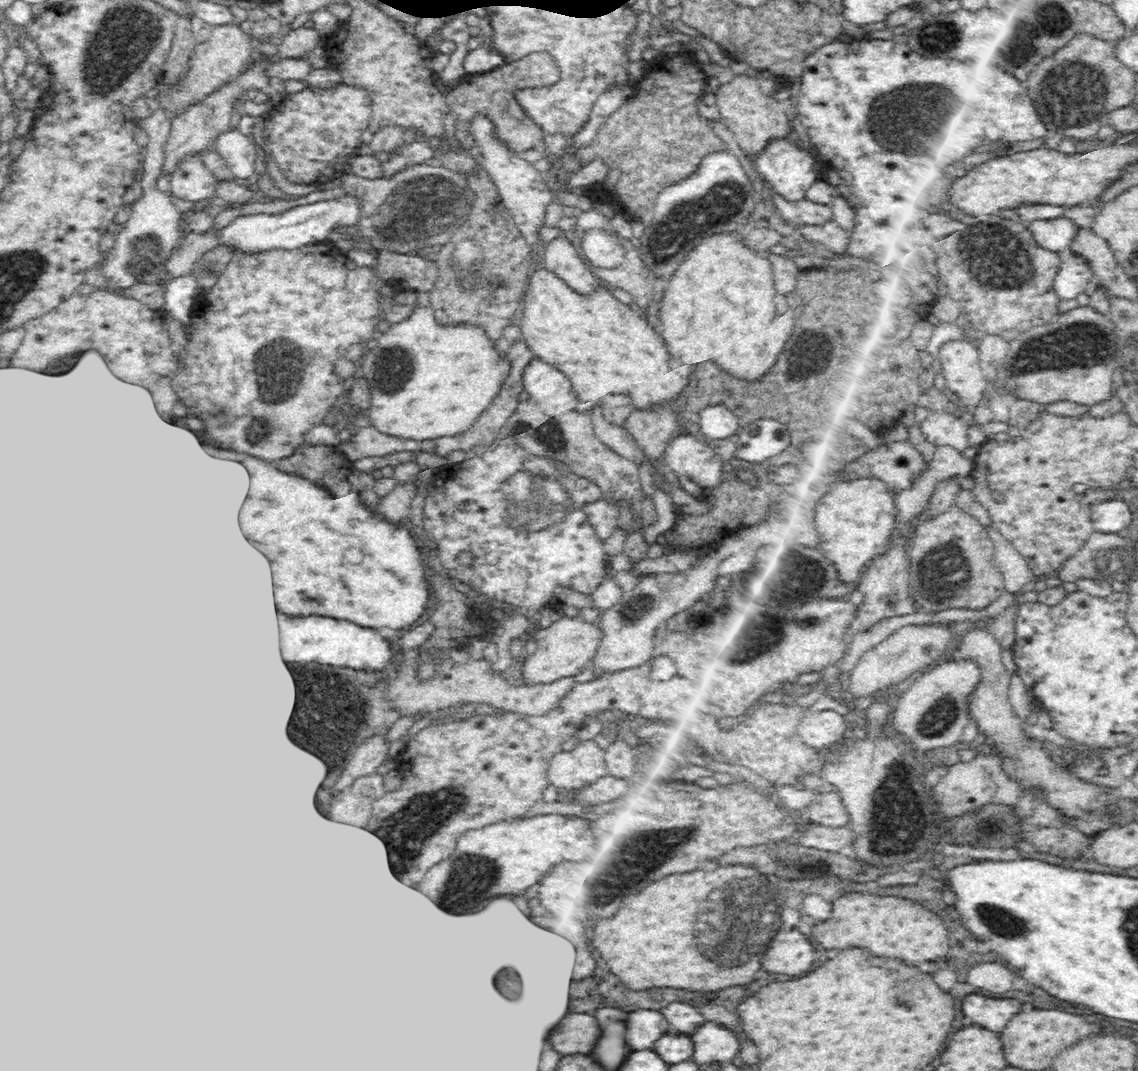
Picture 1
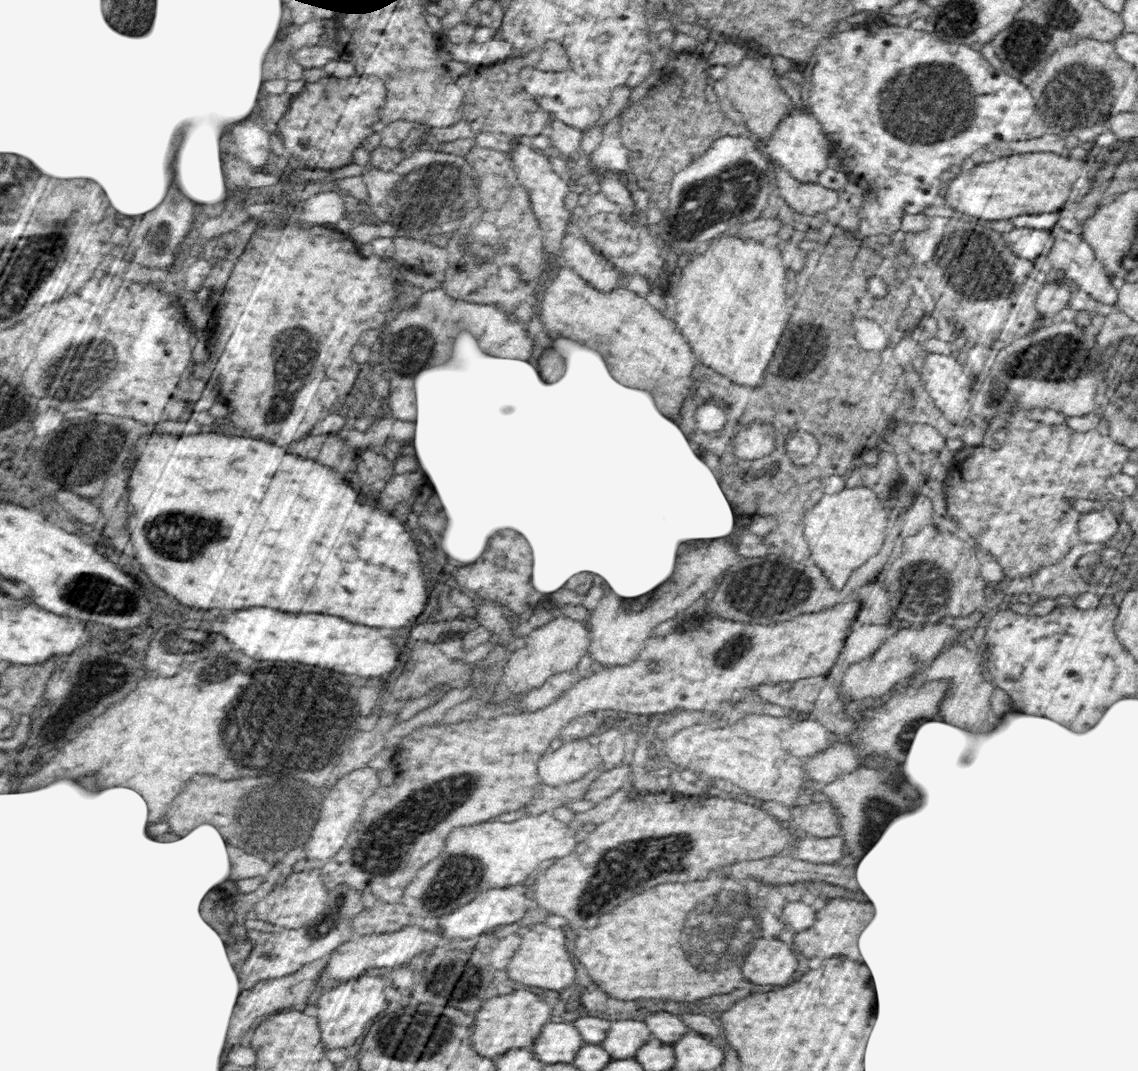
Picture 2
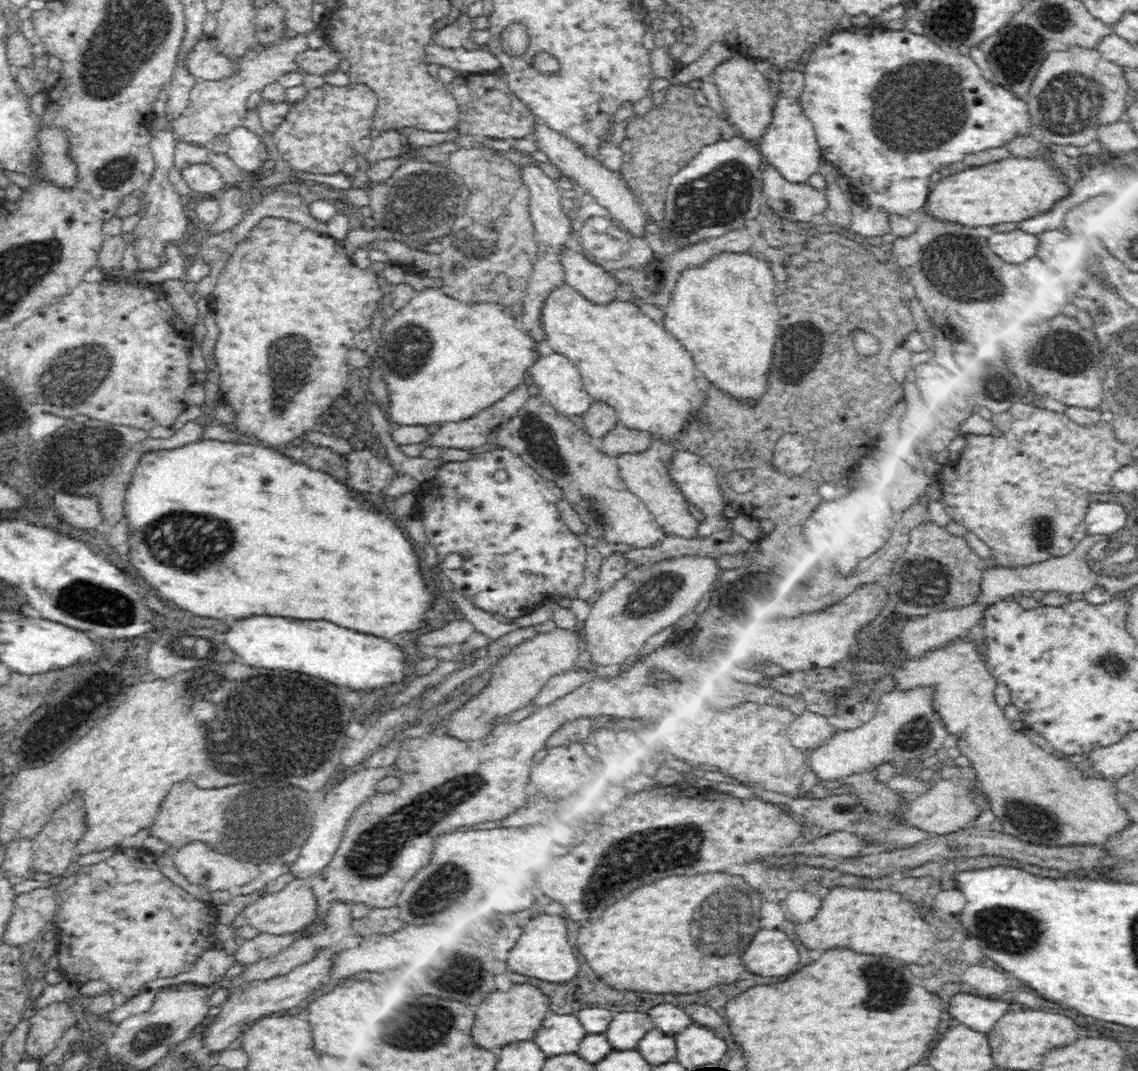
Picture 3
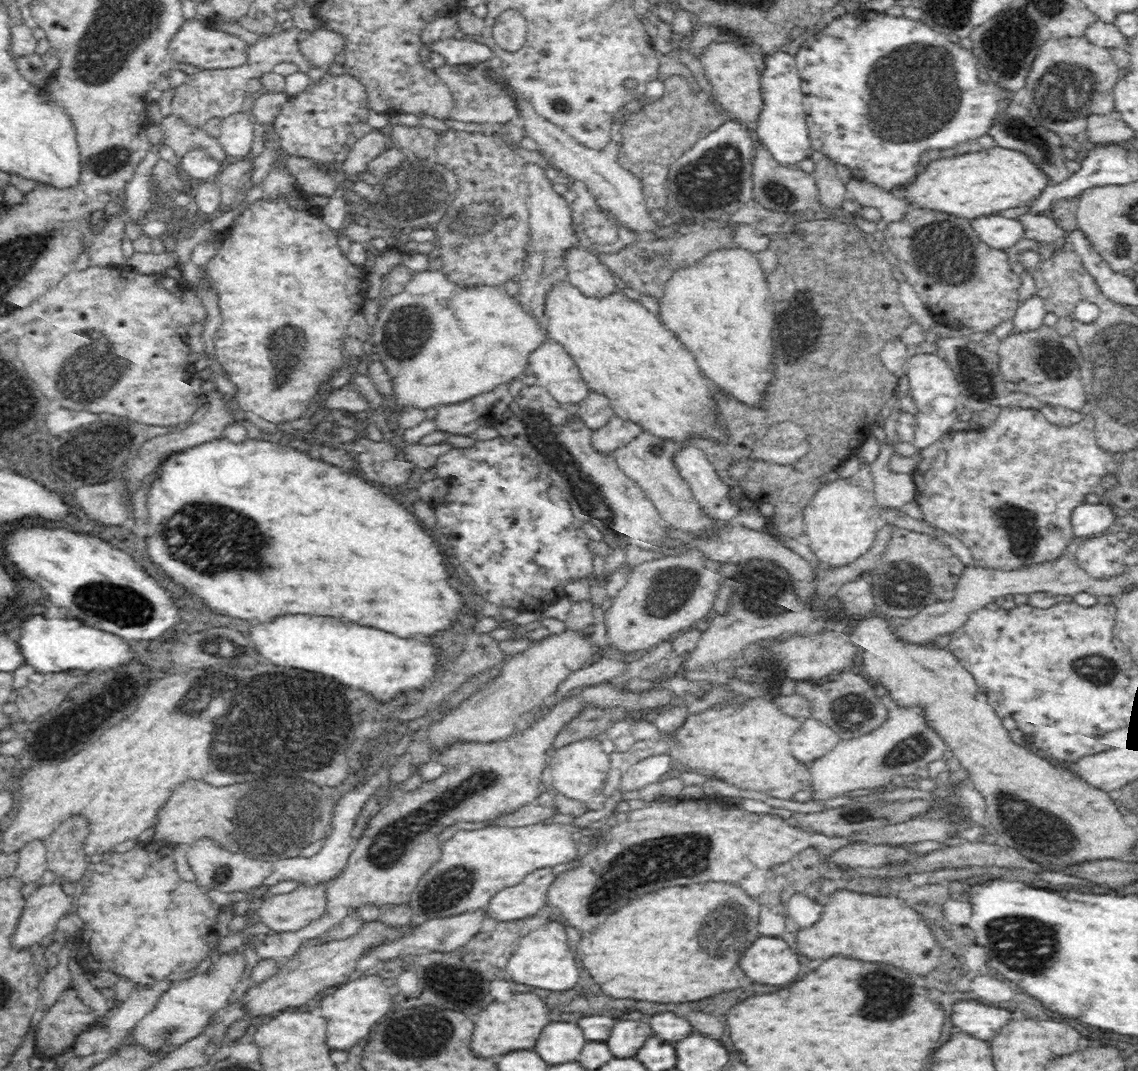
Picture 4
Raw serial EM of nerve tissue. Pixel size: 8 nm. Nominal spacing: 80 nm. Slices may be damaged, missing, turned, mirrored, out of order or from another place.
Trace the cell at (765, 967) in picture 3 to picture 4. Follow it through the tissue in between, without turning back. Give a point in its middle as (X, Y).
(770, 962)

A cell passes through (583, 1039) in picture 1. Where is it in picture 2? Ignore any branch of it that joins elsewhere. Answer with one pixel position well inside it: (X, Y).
(558, 1044)

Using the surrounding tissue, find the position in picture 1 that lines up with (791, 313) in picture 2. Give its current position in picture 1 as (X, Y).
(799, 315)

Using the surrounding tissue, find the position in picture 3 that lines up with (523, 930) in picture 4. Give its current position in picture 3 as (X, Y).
(518, 919)

